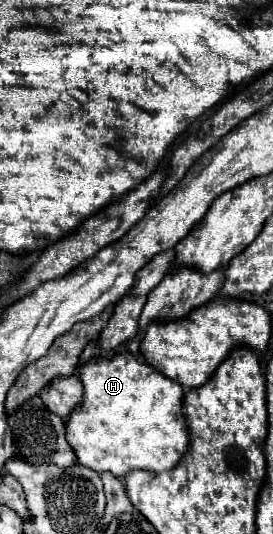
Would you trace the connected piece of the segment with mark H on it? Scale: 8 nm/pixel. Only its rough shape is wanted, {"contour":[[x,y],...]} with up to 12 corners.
{"contour":[[130,353],[78,369],[78,463],[170,471],[190,445],[182,387]]}

